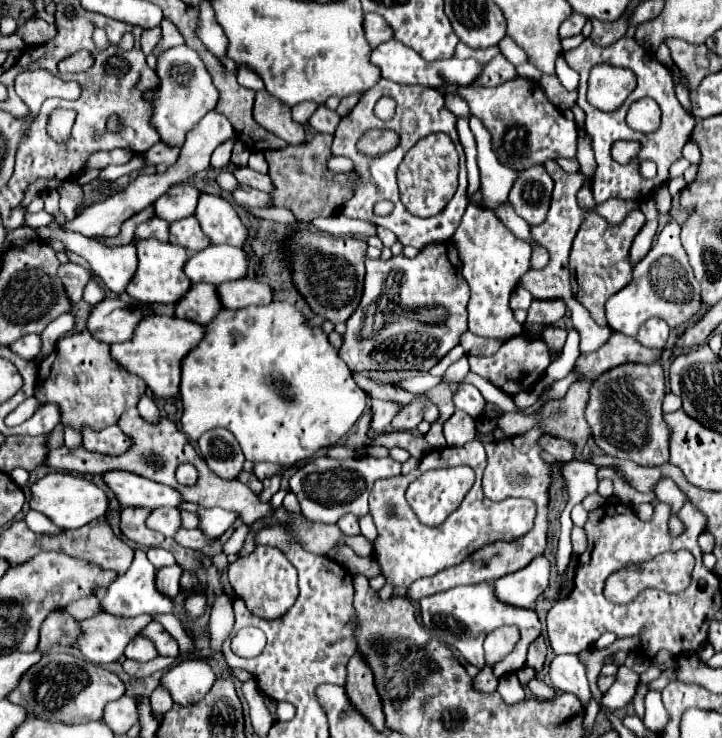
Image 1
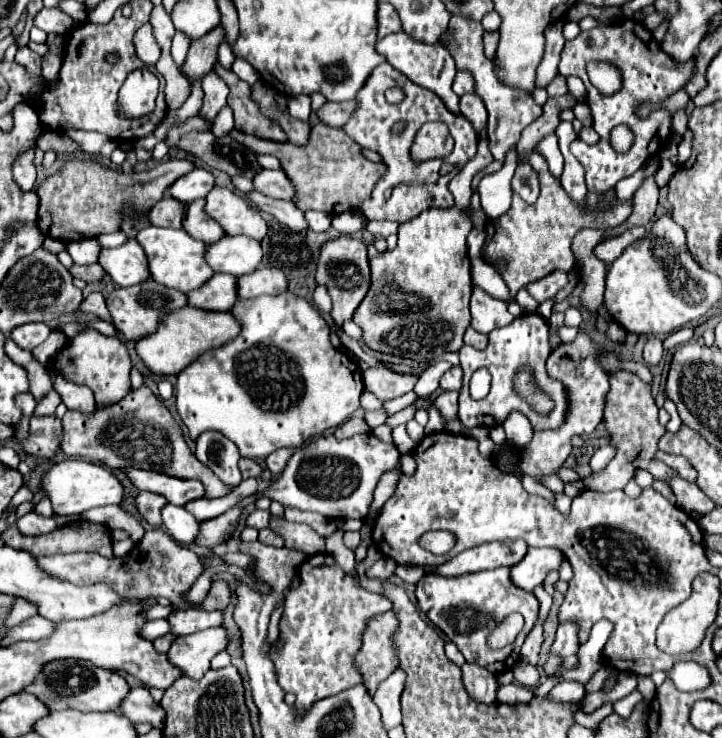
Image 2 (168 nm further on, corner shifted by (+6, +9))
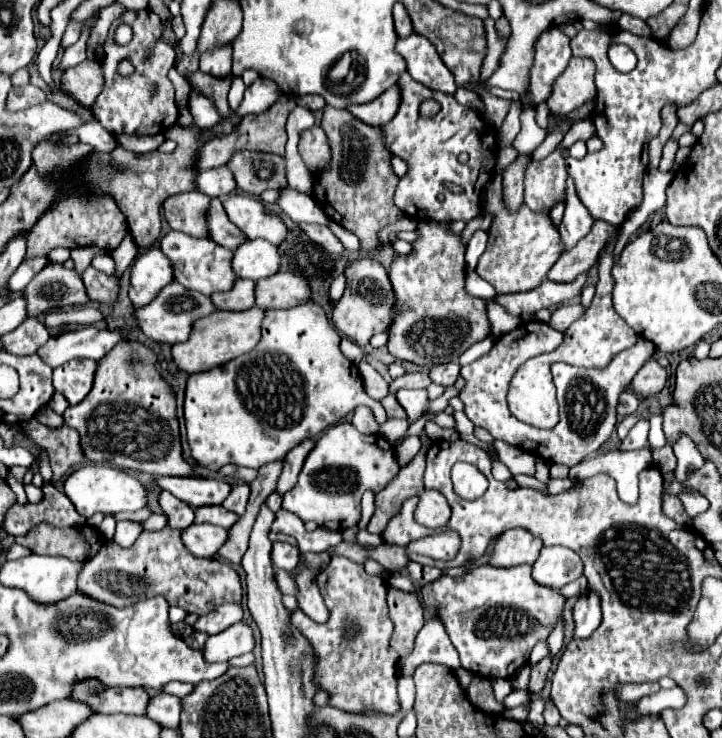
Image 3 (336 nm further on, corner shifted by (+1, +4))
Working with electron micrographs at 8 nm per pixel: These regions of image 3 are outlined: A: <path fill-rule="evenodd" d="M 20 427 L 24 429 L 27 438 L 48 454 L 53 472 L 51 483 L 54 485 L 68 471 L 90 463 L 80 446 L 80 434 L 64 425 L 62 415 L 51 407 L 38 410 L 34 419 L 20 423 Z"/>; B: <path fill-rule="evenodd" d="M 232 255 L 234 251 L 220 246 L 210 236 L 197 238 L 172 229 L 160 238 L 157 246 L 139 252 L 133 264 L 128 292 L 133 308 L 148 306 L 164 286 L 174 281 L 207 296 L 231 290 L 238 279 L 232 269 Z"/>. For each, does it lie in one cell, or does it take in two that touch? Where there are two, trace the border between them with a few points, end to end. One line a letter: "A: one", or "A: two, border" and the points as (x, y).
A: two, border (34, 419), (50, 428), (63, 425)
B: two, border (157, 246), (168, 258), (175, 280)

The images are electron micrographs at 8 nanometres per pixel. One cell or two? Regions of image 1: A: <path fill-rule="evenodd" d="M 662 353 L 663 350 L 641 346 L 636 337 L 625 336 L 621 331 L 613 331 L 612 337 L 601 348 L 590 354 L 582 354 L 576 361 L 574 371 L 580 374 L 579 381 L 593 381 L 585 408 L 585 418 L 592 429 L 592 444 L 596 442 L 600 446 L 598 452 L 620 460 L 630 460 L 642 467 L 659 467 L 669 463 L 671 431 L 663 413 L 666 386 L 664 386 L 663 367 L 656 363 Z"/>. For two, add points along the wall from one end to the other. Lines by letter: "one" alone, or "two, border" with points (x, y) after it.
A: two, border (655, 363), (629, 362), (616, 365), (600, 373), (593, 381)

